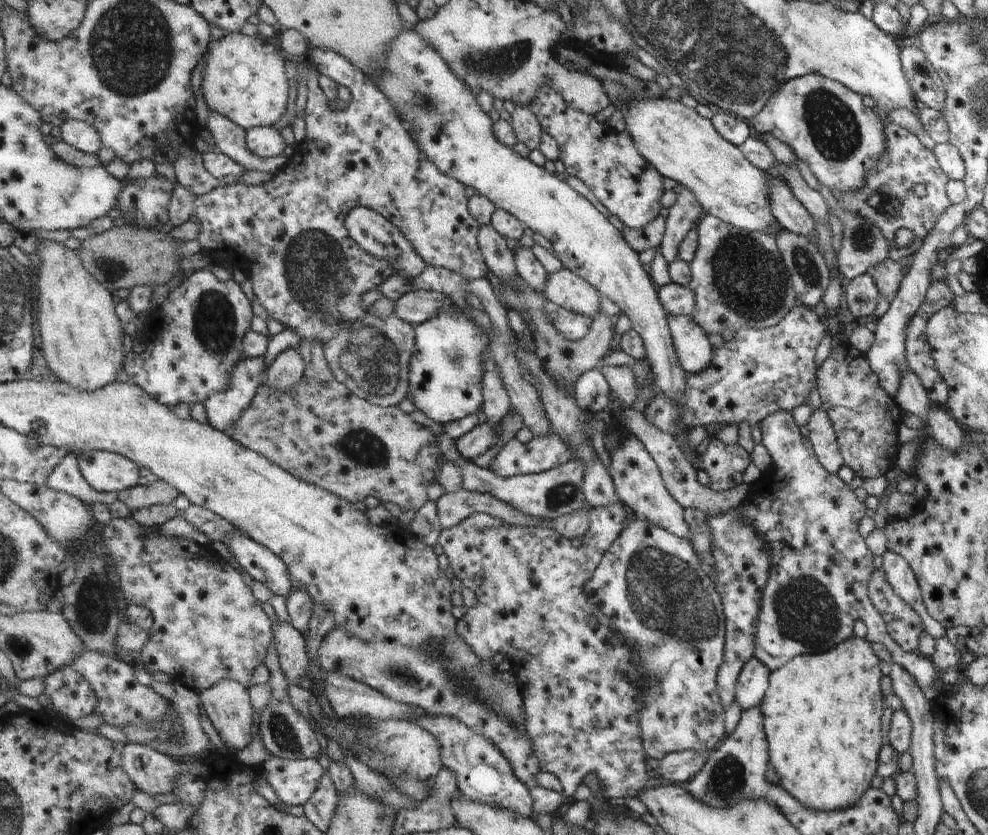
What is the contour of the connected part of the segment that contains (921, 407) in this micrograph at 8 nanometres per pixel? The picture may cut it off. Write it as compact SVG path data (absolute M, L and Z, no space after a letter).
M906 361L900 366L898 375L900 376L900 381L893 400L903 413L917 414L923 420L922 426L926 426L926 412L931 402L925 389L921 386L917 376L907 366Z

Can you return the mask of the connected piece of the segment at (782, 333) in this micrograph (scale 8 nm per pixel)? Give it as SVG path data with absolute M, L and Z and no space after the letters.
M801 304L793 306L774 327L742 328L733 334L733 340L724 341L719 349L712 348L707 368L689 375L685 403L657 393L647 408L646 417L657 428L676 436L679 427L690 430L697 425L738 425L743 420L751 426L773 412L789 413L793 407L808 402L816 371L813 354L826 330L824 319Z

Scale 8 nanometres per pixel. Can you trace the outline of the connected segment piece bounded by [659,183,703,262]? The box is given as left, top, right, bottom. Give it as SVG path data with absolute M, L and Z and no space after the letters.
M681 183L673 188L676 202L669 208L666 233L659 248L667 262L678 259L680 244L703 215L701 205L688 186Z

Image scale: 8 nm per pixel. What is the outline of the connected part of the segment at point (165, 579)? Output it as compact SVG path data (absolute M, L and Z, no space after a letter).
M131 515L113 517L103 529L101 539L107 547L107 560L115 564L120 582L120 596L127 605L148 608L154 616L148 645L141 651L142 662L148 672L164 672L172 679L185 683L197 692L215 686L222 680L233 679L250 688L256 668L265 663L274 641L274 622L253 596L251 587L241 576L241 568L234 568L221 558L211 545L179 537L148 535Z

